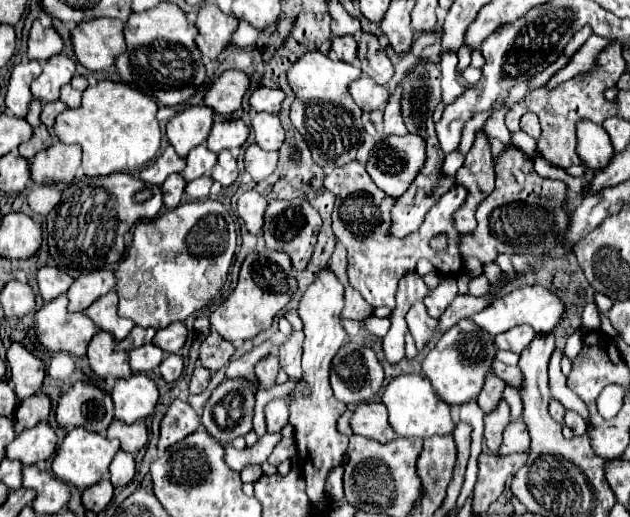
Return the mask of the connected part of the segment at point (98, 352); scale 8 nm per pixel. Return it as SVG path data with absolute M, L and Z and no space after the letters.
M99 330L89 342L87 356L89 356L91 370L101 378L107 378L107 376L129 378L133 374L129 368L127 352L115 350L115 338L111 332Z

